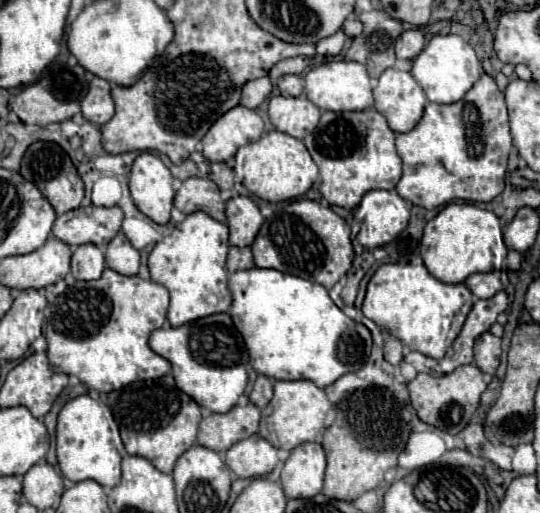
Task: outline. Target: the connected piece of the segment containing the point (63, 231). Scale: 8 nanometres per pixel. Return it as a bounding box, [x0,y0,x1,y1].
[53,206,123,246]

